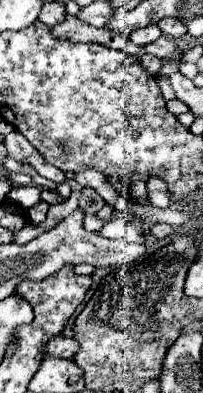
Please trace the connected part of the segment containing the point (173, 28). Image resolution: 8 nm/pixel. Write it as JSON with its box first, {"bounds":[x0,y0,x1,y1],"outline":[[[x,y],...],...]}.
{"bounds":[158,17,186,39],"outline":[[[166,17],[166,19],[158,21],[158,27],[160,27],[160,31],[162,31],[164,35],[170,35],[170,37],[174,37],[174,39],[180,39],[180,37],[186,35],[186,25],[184,25],[184,21],[178,21],[176,17]]]}

